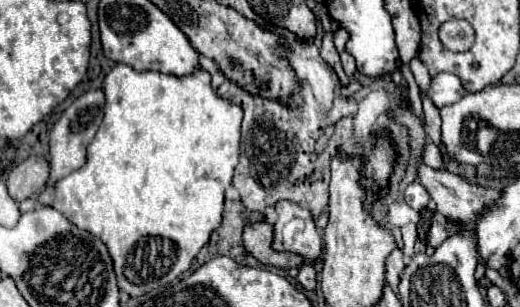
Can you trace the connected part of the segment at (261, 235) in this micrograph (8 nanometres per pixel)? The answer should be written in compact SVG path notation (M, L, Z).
M266 221L248 223L244 227L242 239L244 239L246 251L252 257L256 257L260 263L264 263L264 265L274 265L274 267L282 267L282 269L302 267L304 265L304 257L302 255L288 253L288 251L274 251L272 249L274 231L272 231L272 225L268 225Z

